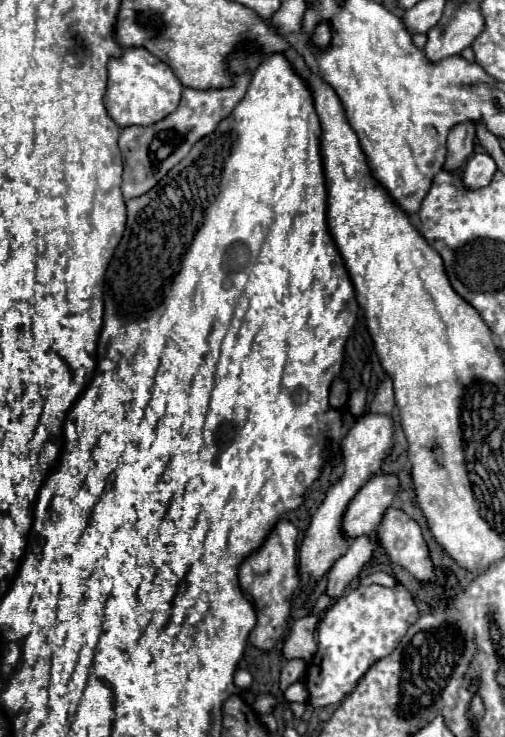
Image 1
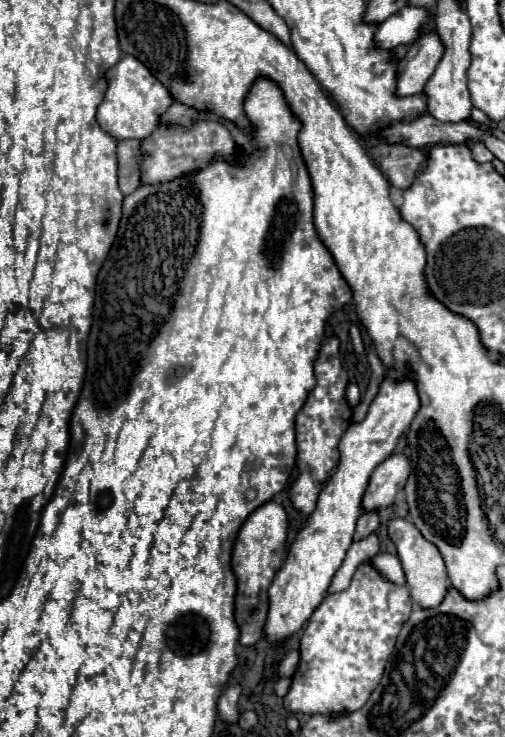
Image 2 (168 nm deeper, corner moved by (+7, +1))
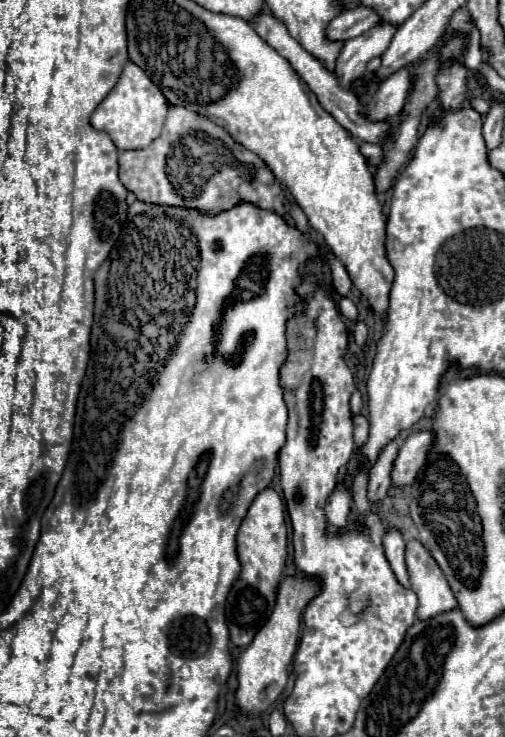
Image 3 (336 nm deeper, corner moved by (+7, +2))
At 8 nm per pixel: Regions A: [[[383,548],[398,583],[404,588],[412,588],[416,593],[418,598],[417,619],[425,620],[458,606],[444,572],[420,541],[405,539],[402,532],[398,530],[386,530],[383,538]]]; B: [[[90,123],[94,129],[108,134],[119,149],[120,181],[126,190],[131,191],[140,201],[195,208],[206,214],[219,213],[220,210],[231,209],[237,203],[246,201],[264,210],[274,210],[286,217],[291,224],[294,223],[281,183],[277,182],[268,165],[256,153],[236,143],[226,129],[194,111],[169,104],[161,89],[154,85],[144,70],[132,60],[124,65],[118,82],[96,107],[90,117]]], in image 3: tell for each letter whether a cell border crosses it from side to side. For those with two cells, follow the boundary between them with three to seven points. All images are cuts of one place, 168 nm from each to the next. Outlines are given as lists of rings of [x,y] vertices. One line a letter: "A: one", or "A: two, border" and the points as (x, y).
A: two, border (406, 539), (404, 561), (408, 582), (411, 587)
B: two, border (171, 105), (167, 109), (159, 133), (146, 146), (119, 150)

